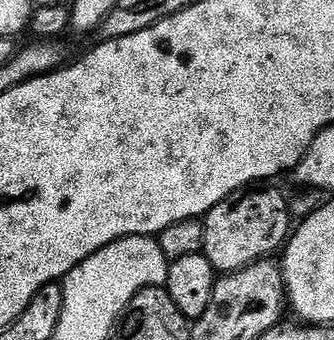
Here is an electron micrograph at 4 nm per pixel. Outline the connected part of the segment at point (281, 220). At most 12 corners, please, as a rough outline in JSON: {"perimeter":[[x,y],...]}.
{"perimeter":[[275,185],[234,191],[202,218],[216,272],[284,250],[289,199]]}

